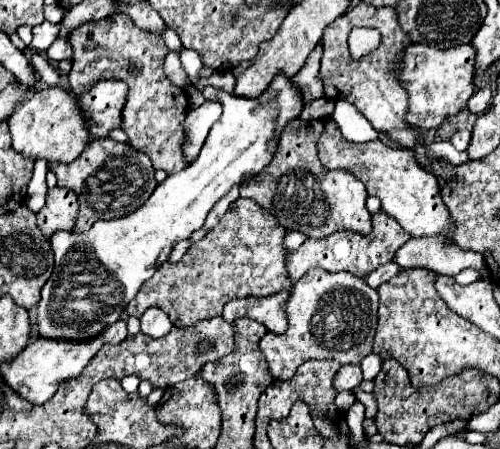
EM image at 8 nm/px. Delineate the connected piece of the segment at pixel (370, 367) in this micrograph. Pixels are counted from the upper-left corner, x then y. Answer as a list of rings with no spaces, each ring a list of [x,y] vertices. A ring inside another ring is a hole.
[[[372,352],[367,355],[360,364],[363,380],[374,380],[375,376],[381,371],[382,364],[382,359],[376,353]]]

